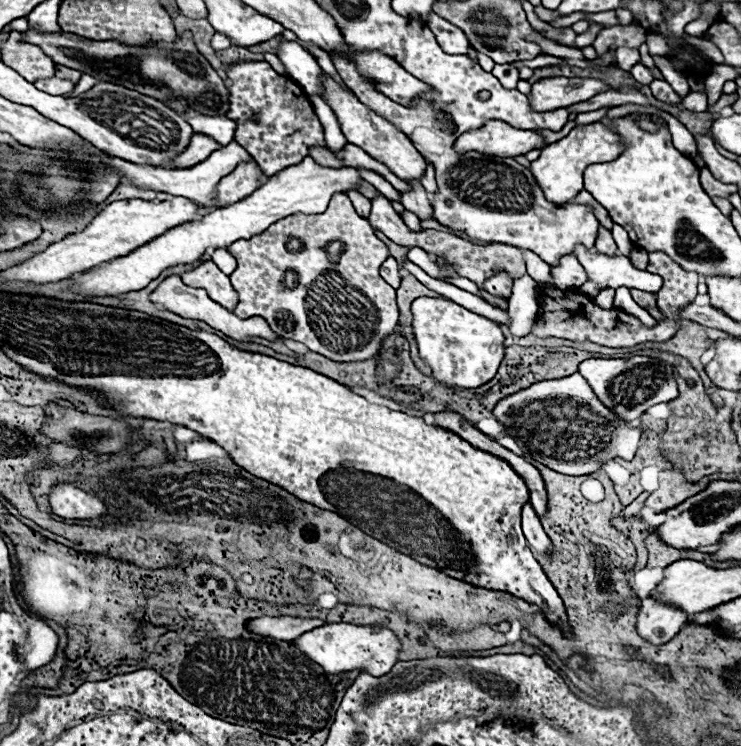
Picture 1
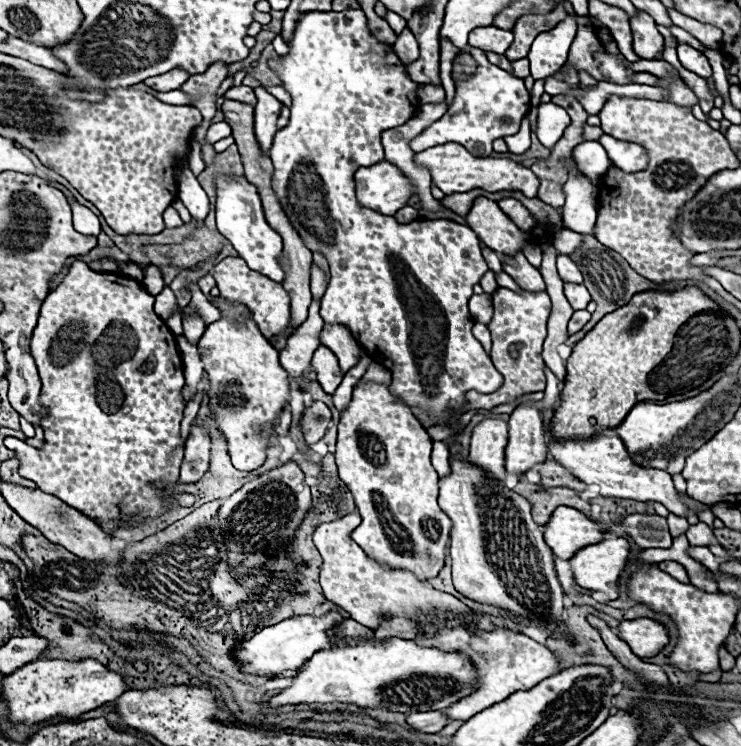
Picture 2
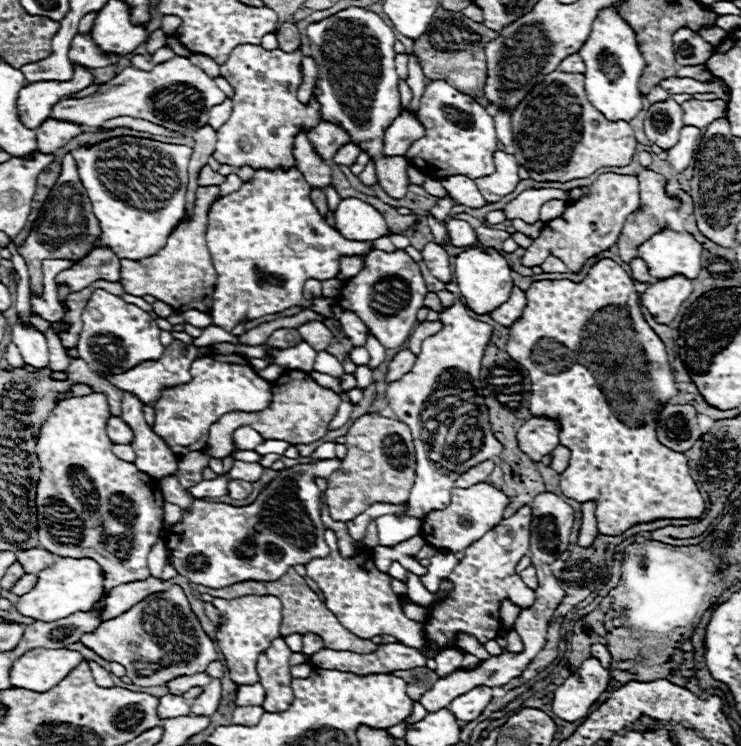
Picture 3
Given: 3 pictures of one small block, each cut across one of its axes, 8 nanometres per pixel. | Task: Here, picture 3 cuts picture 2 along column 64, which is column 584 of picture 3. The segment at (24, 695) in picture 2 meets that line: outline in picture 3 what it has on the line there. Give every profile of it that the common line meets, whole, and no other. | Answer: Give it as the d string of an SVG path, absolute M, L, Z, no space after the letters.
M596 658L584 660L580 668L554 692L554 714L566 722L584 718L590 706L608 688L608 682L610 672Z

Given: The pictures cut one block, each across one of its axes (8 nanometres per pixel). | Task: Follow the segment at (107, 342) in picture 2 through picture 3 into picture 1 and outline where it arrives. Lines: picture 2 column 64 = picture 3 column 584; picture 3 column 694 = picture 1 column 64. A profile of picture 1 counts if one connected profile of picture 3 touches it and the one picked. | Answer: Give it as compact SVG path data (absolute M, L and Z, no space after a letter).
M58 484L52 490L50 506L62 518L98 518L106 514L102 500L70 484Z

